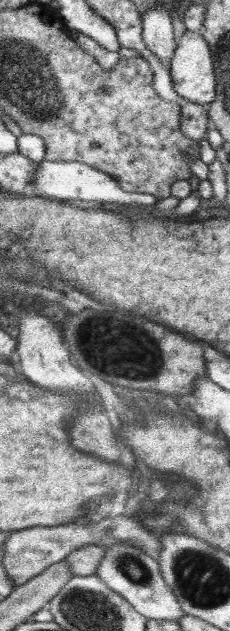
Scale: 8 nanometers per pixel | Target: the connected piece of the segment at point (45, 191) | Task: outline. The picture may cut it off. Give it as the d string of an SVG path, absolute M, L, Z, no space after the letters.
M46 161L40 162L36 173L34 174L35 194L42 198L63 200L72 202L74 200L81 201L97 201L103 203L119 203L119 205L133 205L133 207L147 207L147 205L156 205L158 197L150 193L129 193L121 189L116 181L113 181L107 173L101 173L93 167L89 167L86 163L79 163L79 161Z

